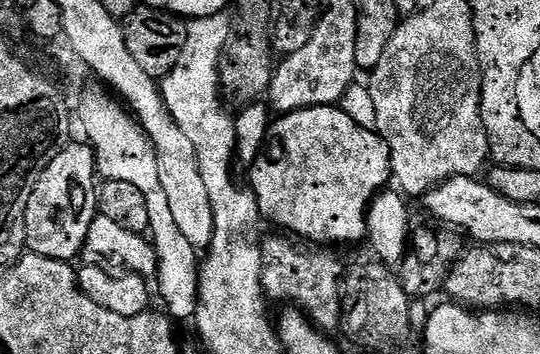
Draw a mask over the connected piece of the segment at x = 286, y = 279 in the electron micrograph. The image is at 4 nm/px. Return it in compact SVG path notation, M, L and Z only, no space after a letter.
M290 237L261 240L262 290L267 300L291 299L319 331L334 333L342 326L342 284L344 266L326 249L311 249Z

